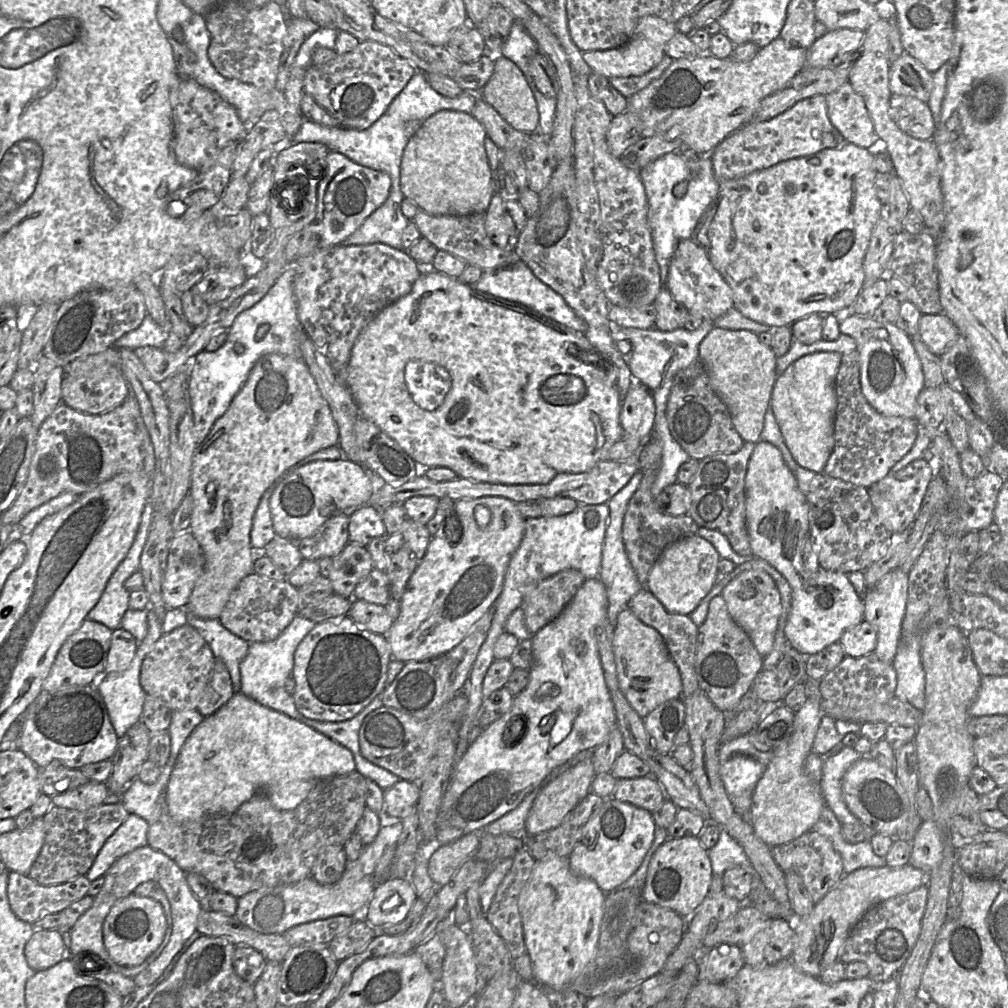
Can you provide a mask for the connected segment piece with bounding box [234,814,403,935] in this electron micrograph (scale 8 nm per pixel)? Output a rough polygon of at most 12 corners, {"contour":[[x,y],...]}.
{"contour":[[380,815],[376,839],[341,879],[313,877],[237,898],[261,934],[367,908],[388,880],[403,825]]}

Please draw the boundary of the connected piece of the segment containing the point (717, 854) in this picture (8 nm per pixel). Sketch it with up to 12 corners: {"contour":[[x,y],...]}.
{"contour":[[720,827],[708,850],[713,874],[755,869],[743,848]]}

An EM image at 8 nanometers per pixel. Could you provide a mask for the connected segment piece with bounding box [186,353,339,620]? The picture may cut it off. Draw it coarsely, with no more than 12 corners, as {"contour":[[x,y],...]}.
{"contour":[[261,357],[192,459],[206,563],[219,620],[254,571],[264,492],[338,444],[305,362]]}

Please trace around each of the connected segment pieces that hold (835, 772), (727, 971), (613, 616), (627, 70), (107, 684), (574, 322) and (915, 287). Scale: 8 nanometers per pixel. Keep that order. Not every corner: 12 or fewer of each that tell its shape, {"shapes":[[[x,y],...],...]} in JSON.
{"shapes":[[[841,742],[823,758],[820,787],[841,825],[861,823],[842,792],[845,772],[863,755]],[[741,946],[700,955],[699,981],[718,984],[745,965]],[[638,470],[607,502],[609,519],[599,579],[606,588],[607,618],[643,589],[623,541],[624,516],[640,486]],[[643,17],[623,46],[583,53],[608,79],[657,66],[678,32],[675,23]],[[148,609],[147,635],[130,666],[97,685],[118,738],[142,718],[146,655],[162,635]],[[522,261],[469,286],[583,334],[586,323]],[[899,231],[882,279],[901,279],[922,314],[940,314],[936,237]]]}

